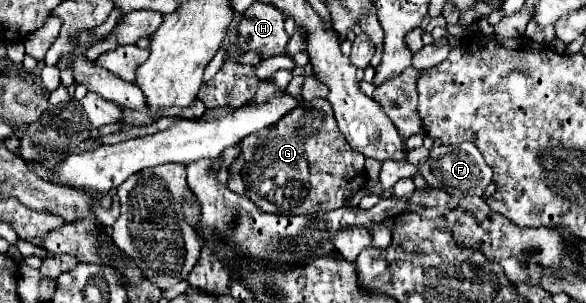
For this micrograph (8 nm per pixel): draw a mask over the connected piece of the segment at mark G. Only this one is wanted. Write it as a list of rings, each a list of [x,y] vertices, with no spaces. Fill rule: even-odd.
[[[326,98],[300,102],[276,126],[250,134],[238,146],[244,158],[242,178],[248,184],[248,198],[262,212],[316,214],[336,210],[346,206],[368,182],[364,156],[352,150],[340,134]]]

